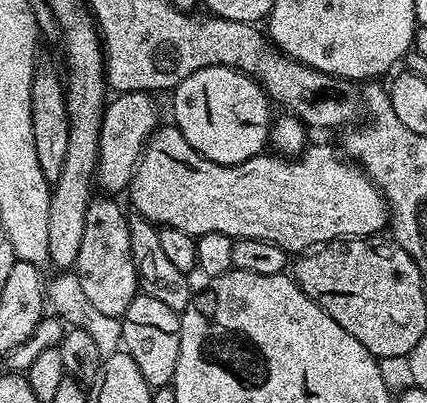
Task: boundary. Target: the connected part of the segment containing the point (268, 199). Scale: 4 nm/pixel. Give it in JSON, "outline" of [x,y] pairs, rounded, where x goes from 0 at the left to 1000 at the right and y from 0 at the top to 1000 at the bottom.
{"outline":[[[368,315],[356,340],[347,347],[347,357],[337,365],[337,382],[328,390],[328,409],[319,414],[319,432],[311,437],[304,459],[304,479],[309,476],[307,524],[316,533],[337,536],[361,558],[426,571],[454,588],[499,576],[501,581],[529,581],[567,596],[621,596],[623,600],[642,600],[656,618],[677,630],[712,630],[742,610],[766,610],[780,600],[803,598],[808,591],[871,591],[883,581],[897,578],[890,576],[897,566],[902,573],[911,563],[909,499],[899,494],[899,484],[881,464],[881,454],[852,429],[841,407],[808,392],[789,370],[787,380],[768,357],[724,355],[691,395],[667,392],[653,382],[635,382],[637,387],[611,382],[564,407],[513,407],[511,402],[492,402],[492,392],[464,382],[464,372],[454,372],[454,362],[445,362],[445,352],[436,352],[436,342],[426,342],[426,333],[412,315],[384,315]]]}

